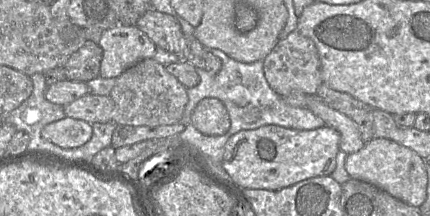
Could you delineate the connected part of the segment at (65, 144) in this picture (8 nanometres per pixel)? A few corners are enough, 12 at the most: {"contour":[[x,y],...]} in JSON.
{"contour":[[66,116],[45,125],[41,135],[61,148],[91,138],[92,124]]}

